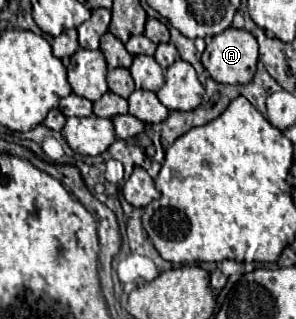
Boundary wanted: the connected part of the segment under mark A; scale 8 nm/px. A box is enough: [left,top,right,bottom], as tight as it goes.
[202,27,258,85]

